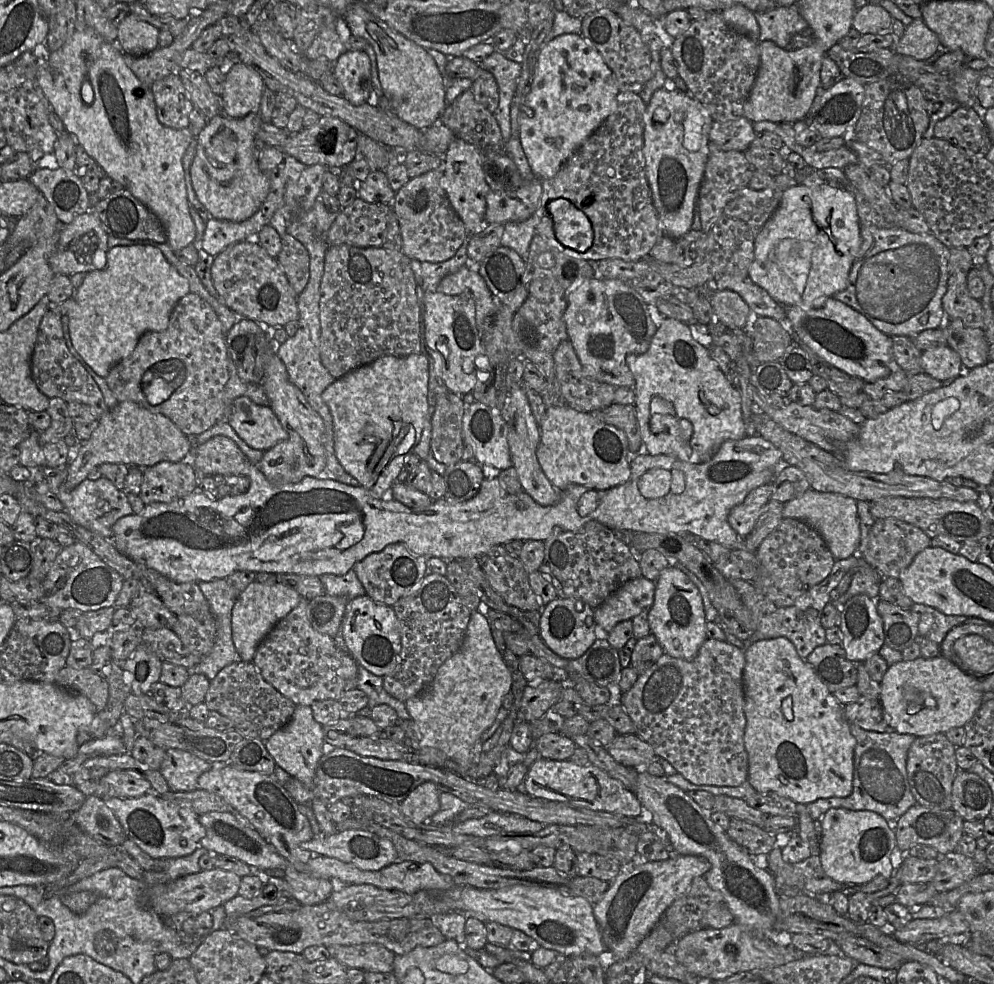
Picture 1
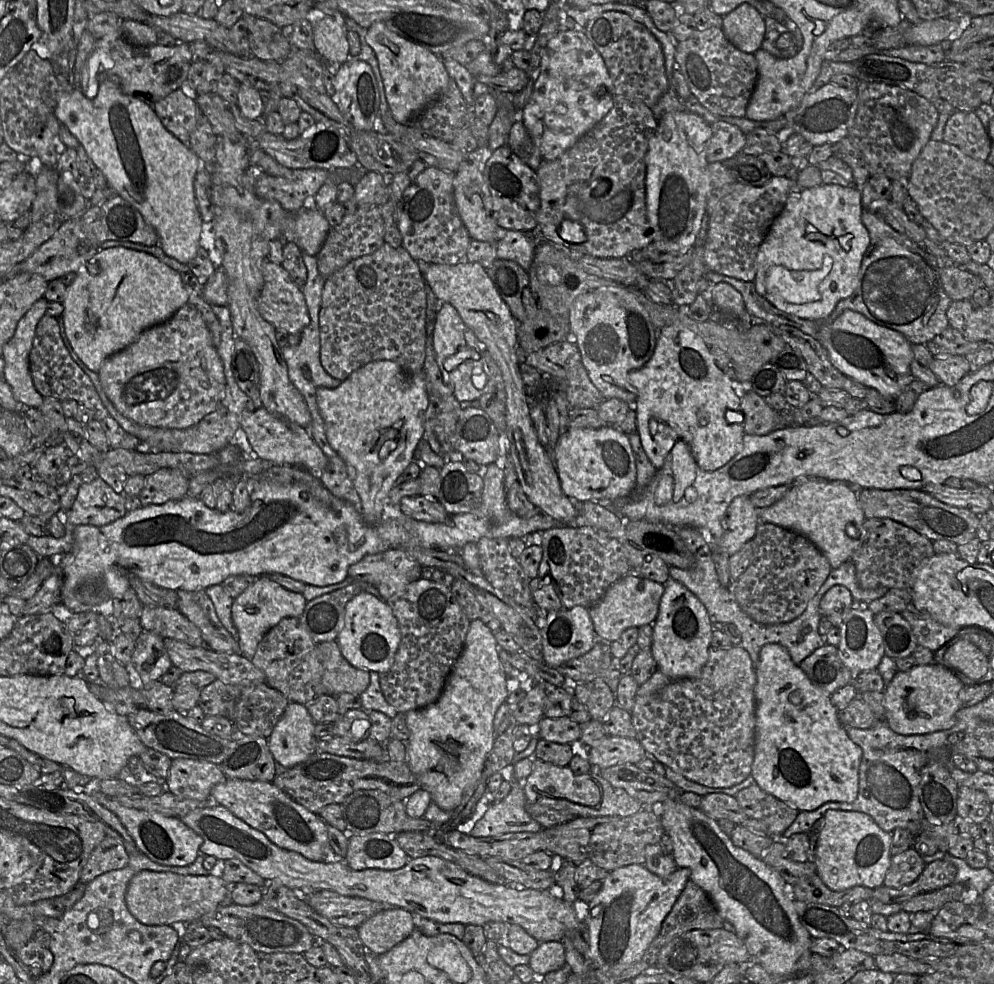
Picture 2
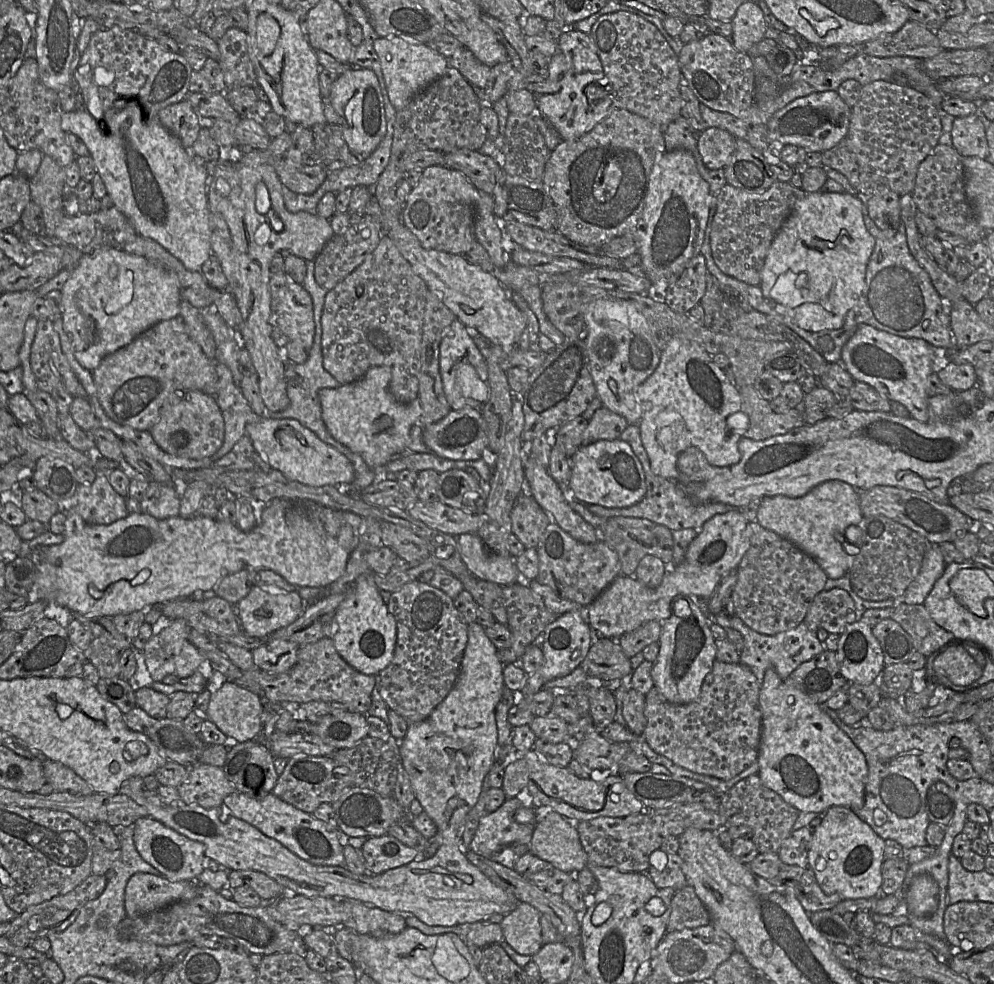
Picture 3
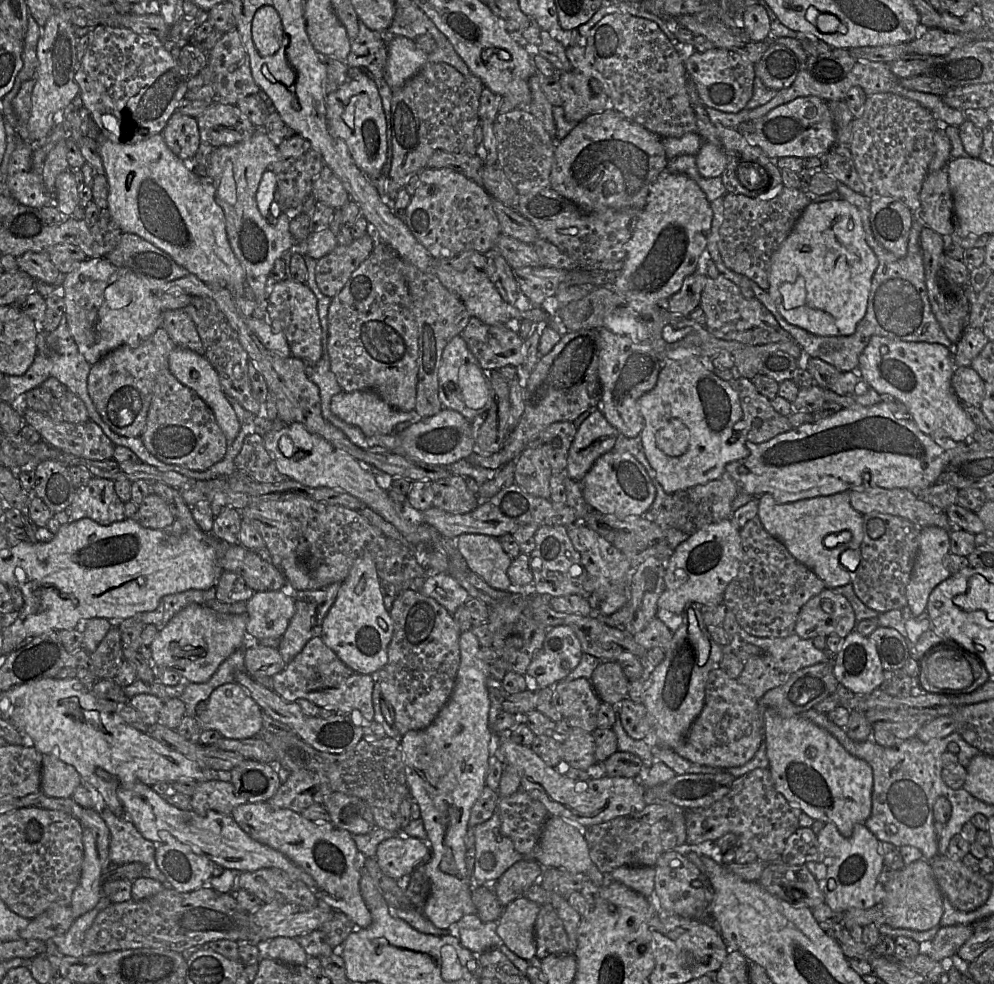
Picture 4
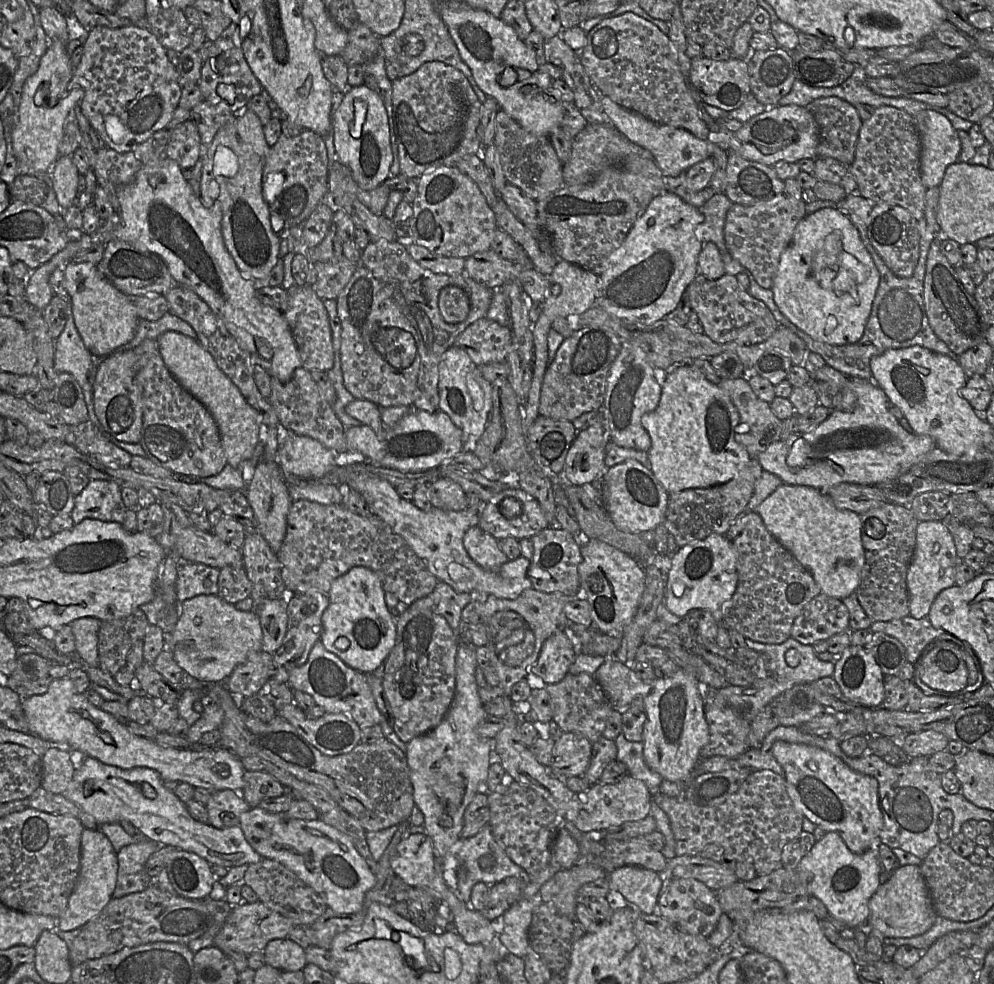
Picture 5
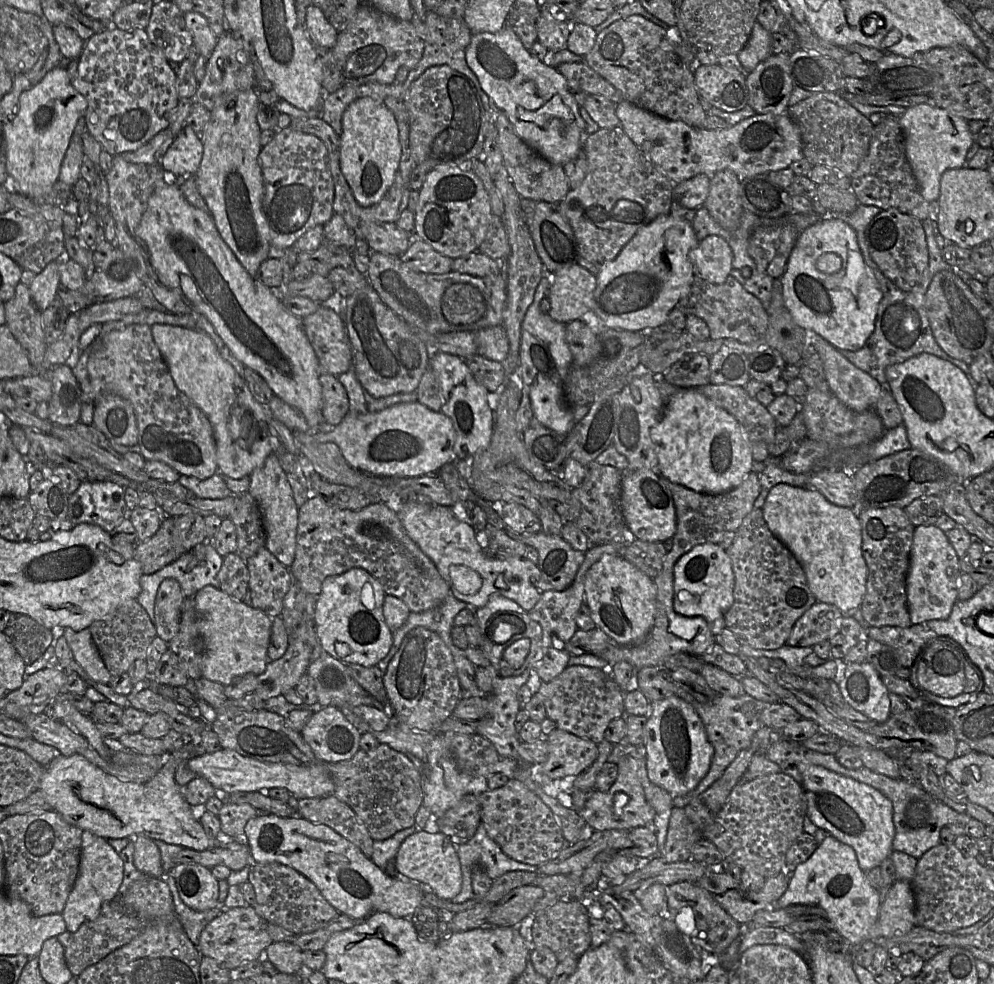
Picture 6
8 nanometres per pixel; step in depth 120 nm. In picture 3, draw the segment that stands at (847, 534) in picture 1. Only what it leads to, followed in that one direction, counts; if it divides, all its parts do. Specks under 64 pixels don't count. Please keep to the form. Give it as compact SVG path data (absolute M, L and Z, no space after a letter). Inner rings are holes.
M840 480L823 482L802 497L765 496L756 515L756 521L762 527L788 540L813 558L831 579L838 579L849 574L854 557L848 554L846 549L854 550L854 546L846 540L844 533L849 525L858 525L862 530L862 520L858 491L850 484Z

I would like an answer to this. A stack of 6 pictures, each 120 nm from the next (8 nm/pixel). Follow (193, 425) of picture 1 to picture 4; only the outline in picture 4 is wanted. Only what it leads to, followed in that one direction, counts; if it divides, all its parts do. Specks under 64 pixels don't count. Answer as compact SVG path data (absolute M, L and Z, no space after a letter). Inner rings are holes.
M159 327L138 344L116 348L91 365L88 393L102 420L113 432L125 437L141 436L156 378L161 371L169 370L168 358L175 347L166 330Z

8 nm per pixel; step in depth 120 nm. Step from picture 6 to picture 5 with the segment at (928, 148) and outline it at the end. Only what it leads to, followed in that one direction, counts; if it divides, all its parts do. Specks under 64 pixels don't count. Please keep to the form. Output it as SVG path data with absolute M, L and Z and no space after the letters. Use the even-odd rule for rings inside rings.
M925 110L915 116L921 136L920 175L925 188L939 187L946 168L958 162L958 131L942 114Z

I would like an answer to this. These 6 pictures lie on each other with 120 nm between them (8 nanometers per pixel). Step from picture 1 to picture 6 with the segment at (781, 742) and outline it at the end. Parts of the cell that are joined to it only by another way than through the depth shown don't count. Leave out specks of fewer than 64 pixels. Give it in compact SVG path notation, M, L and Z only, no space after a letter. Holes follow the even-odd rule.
M809 765L800 774L807 816L818 828L851 846L861 870L867 872L891 856L895 826L892 803L886 796L872 786L822 766Z

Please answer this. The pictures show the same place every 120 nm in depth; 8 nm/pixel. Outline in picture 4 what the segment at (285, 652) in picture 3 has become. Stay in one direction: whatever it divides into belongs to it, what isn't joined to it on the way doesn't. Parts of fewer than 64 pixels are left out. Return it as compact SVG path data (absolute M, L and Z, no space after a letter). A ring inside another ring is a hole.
M246 643L244 665L246 672L255 678L259 676L272 677L282 671L287 663L275 647Z

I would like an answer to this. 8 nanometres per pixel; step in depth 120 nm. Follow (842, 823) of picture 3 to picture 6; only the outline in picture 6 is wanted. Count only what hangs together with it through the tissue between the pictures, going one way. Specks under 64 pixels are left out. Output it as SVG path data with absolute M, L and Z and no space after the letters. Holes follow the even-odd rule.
M830 834L812 856L791 873L786 891L775 904L782 909L789 905L822 907L832 928L851 945L860 946L877 920L881 902L879 891L871 886L866 872L861 870L854 849Z

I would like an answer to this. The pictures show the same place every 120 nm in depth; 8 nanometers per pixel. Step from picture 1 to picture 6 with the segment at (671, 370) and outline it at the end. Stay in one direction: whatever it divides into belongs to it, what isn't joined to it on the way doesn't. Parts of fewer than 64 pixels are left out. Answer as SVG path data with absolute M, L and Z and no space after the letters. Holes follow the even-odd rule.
M679 388L665 402L664 416L651 428L659 474L698 493L721 494L739 486L753 470L751 448L736 419L696 388Z

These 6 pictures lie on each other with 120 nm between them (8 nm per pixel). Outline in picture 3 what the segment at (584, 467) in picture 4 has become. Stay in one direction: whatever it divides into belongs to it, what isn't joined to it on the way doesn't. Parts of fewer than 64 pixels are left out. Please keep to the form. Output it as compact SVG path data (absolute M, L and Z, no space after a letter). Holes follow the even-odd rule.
M602 406L589 420L583 434L582 445L600 440L619 439L629 423L626 418Z

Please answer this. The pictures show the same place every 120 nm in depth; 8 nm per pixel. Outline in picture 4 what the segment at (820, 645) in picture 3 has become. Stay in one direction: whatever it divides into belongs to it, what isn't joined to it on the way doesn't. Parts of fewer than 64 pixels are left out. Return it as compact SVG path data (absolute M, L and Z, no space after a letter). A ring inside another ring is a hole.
M740 627L738 634L742 641L763 650L762 655L752 656L744 663L744 669L737 679L757 700L760 700L769 690L786 683L798 670L828 660L825 650L817 649L813 639L802 639L794 632L788 637L767 638L753 636Z

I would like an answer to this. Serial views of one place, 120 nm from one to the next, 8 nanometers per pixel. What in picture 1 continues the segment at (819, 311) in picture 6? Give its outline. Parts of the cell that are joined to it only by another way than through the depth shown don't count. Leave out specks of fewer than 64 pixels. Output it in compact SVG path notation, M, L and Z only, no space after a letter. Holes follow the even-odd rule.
M798 184L783 193L779 206L756 236L748 276L784 307L820 308L829 297L846 288L862 244L860 228L856 198L849 186Z

